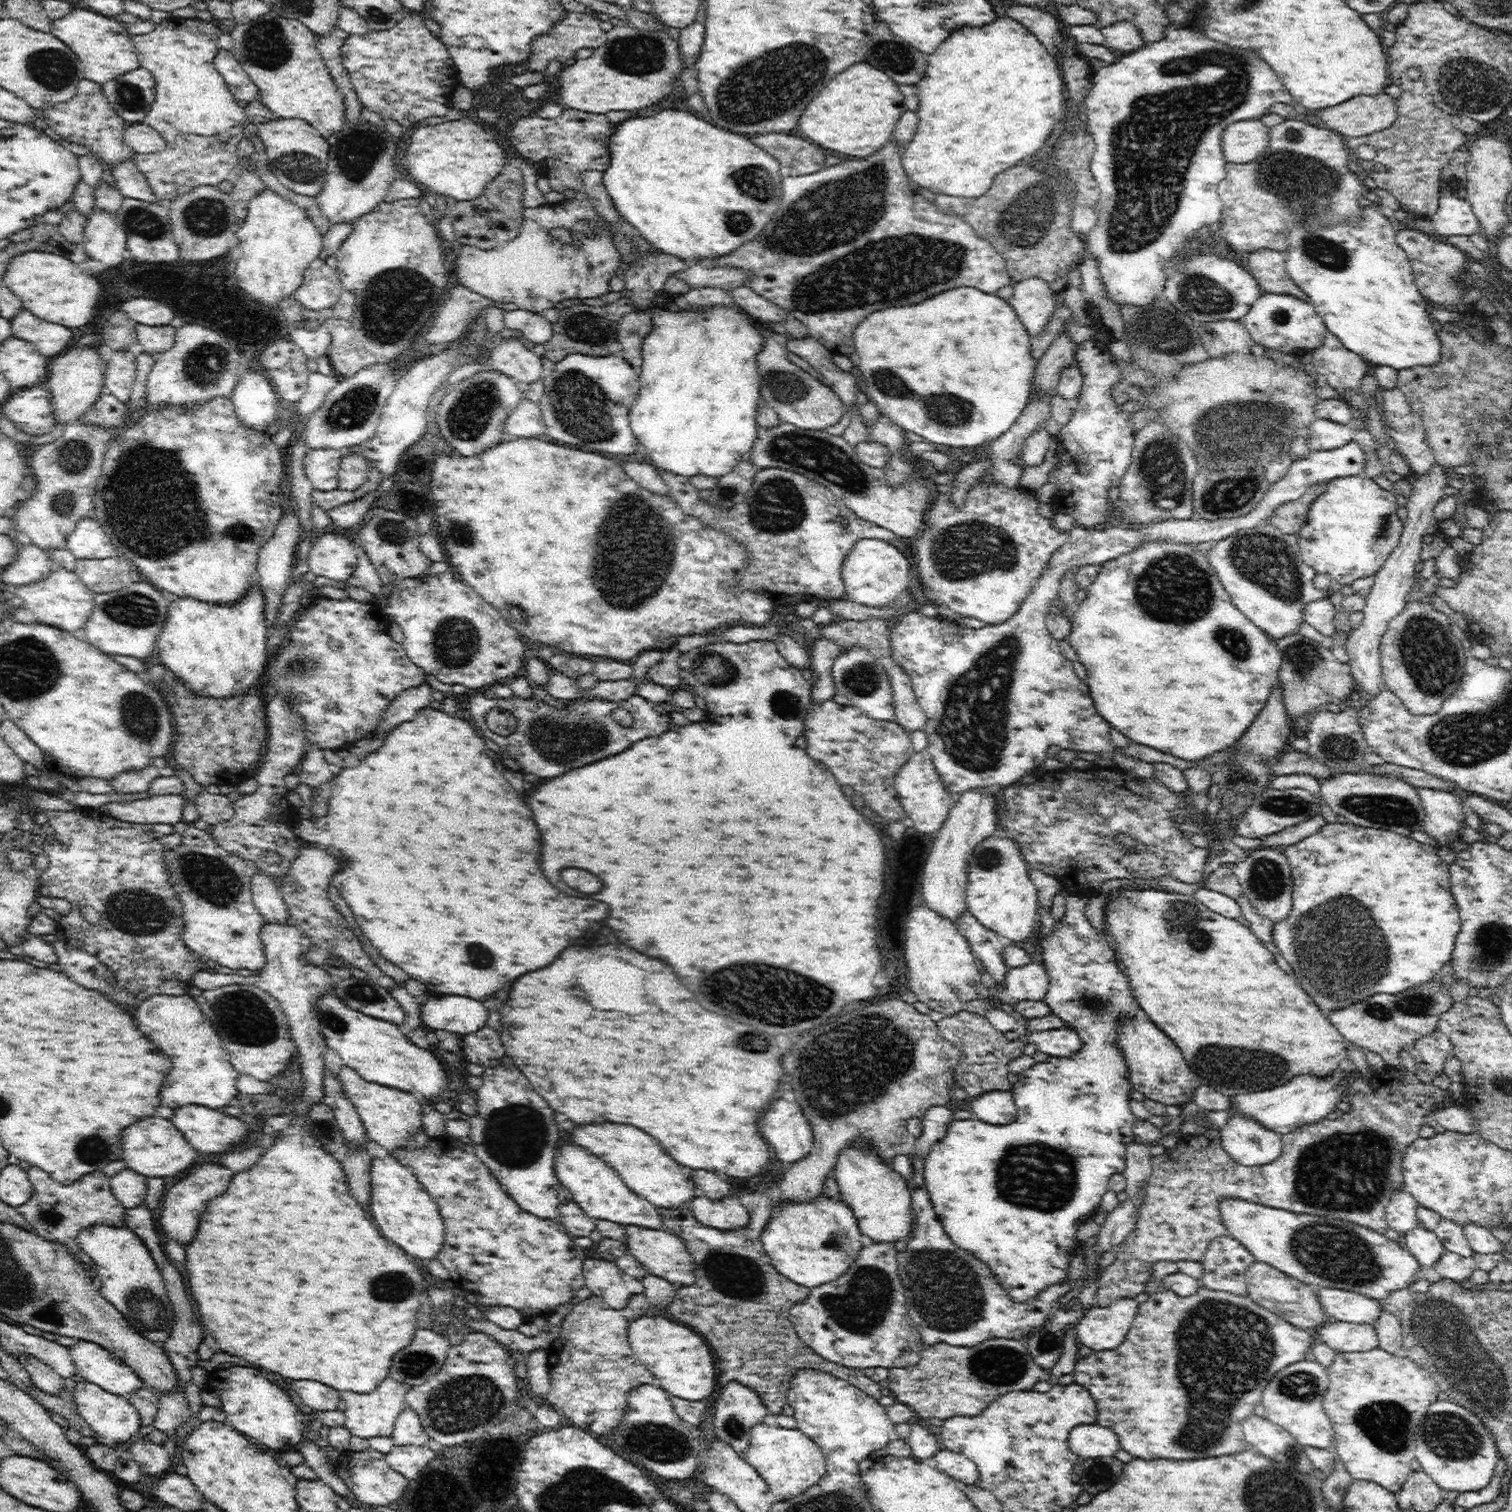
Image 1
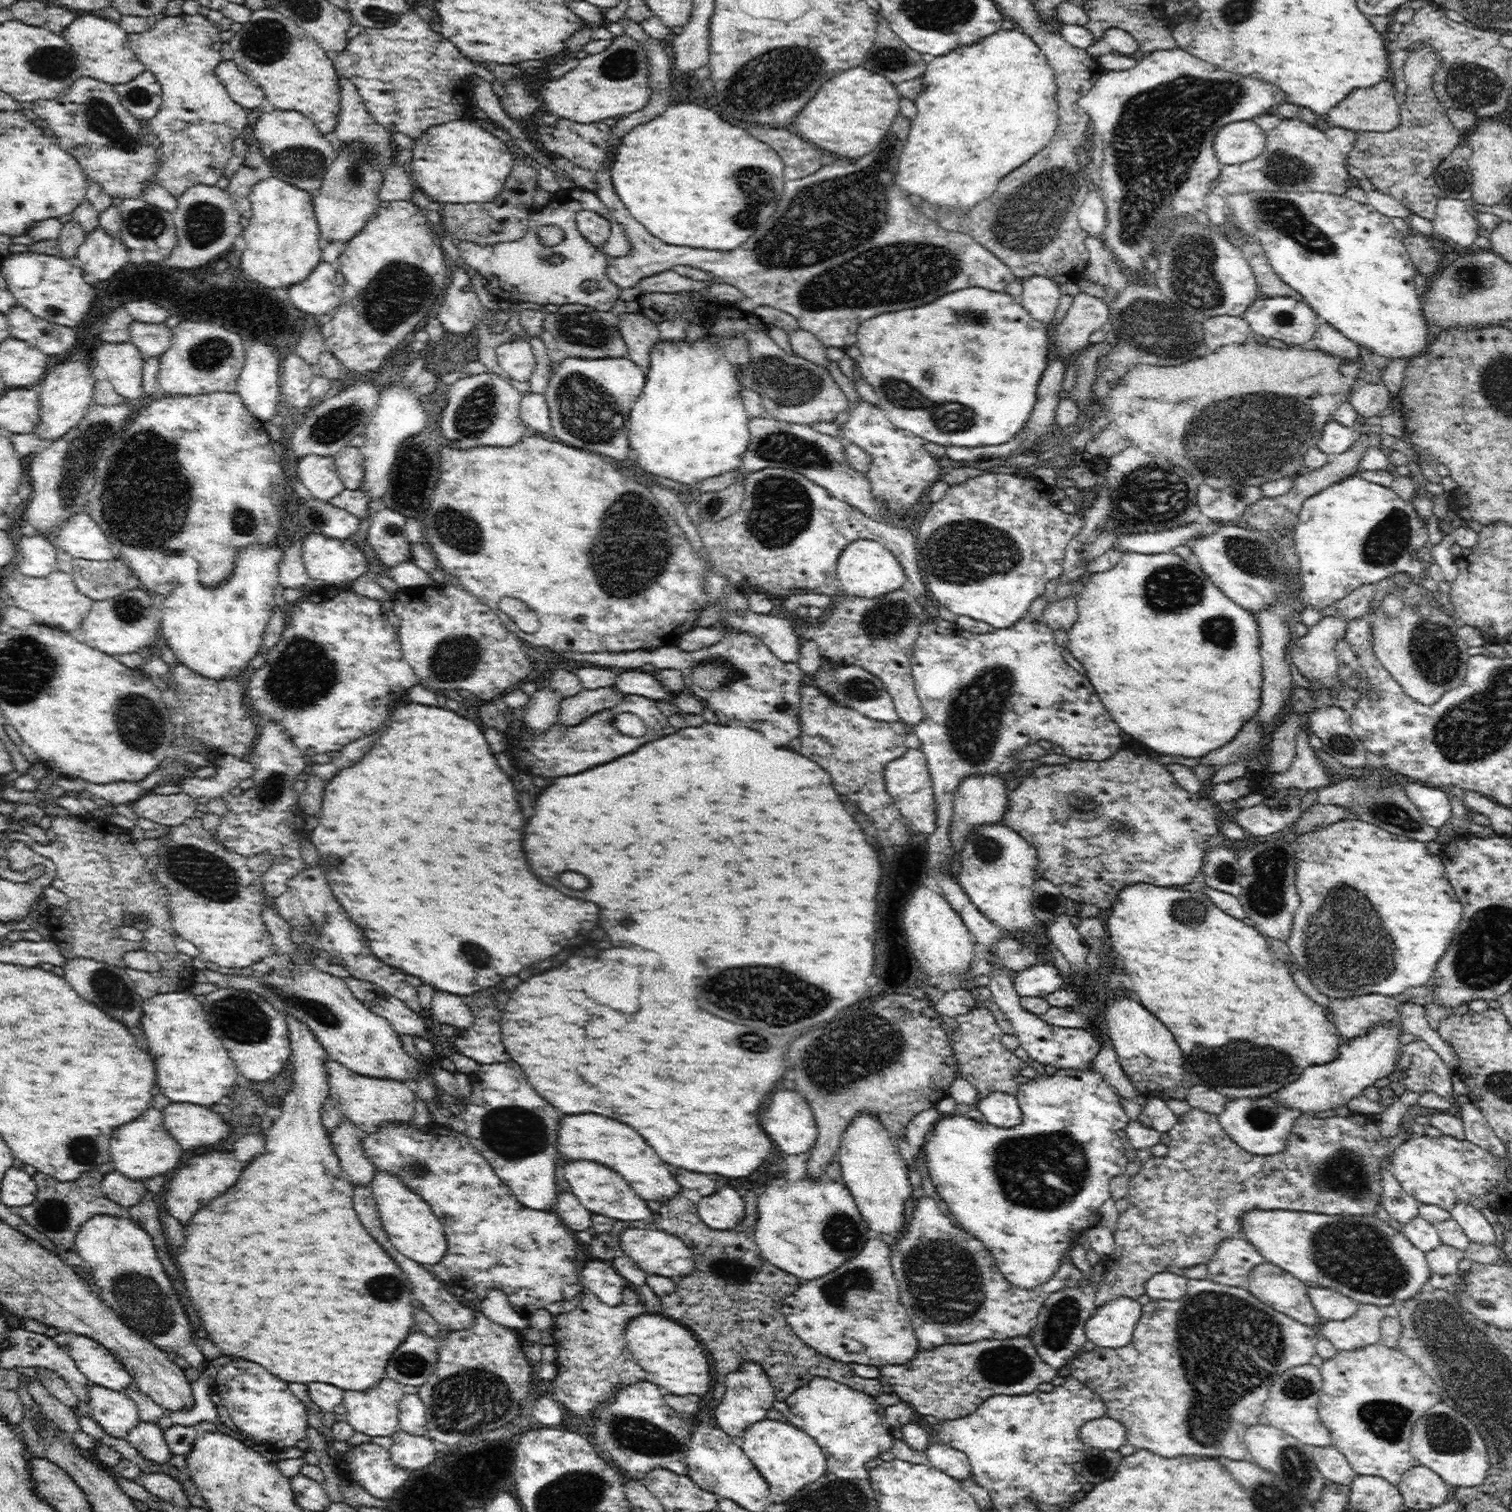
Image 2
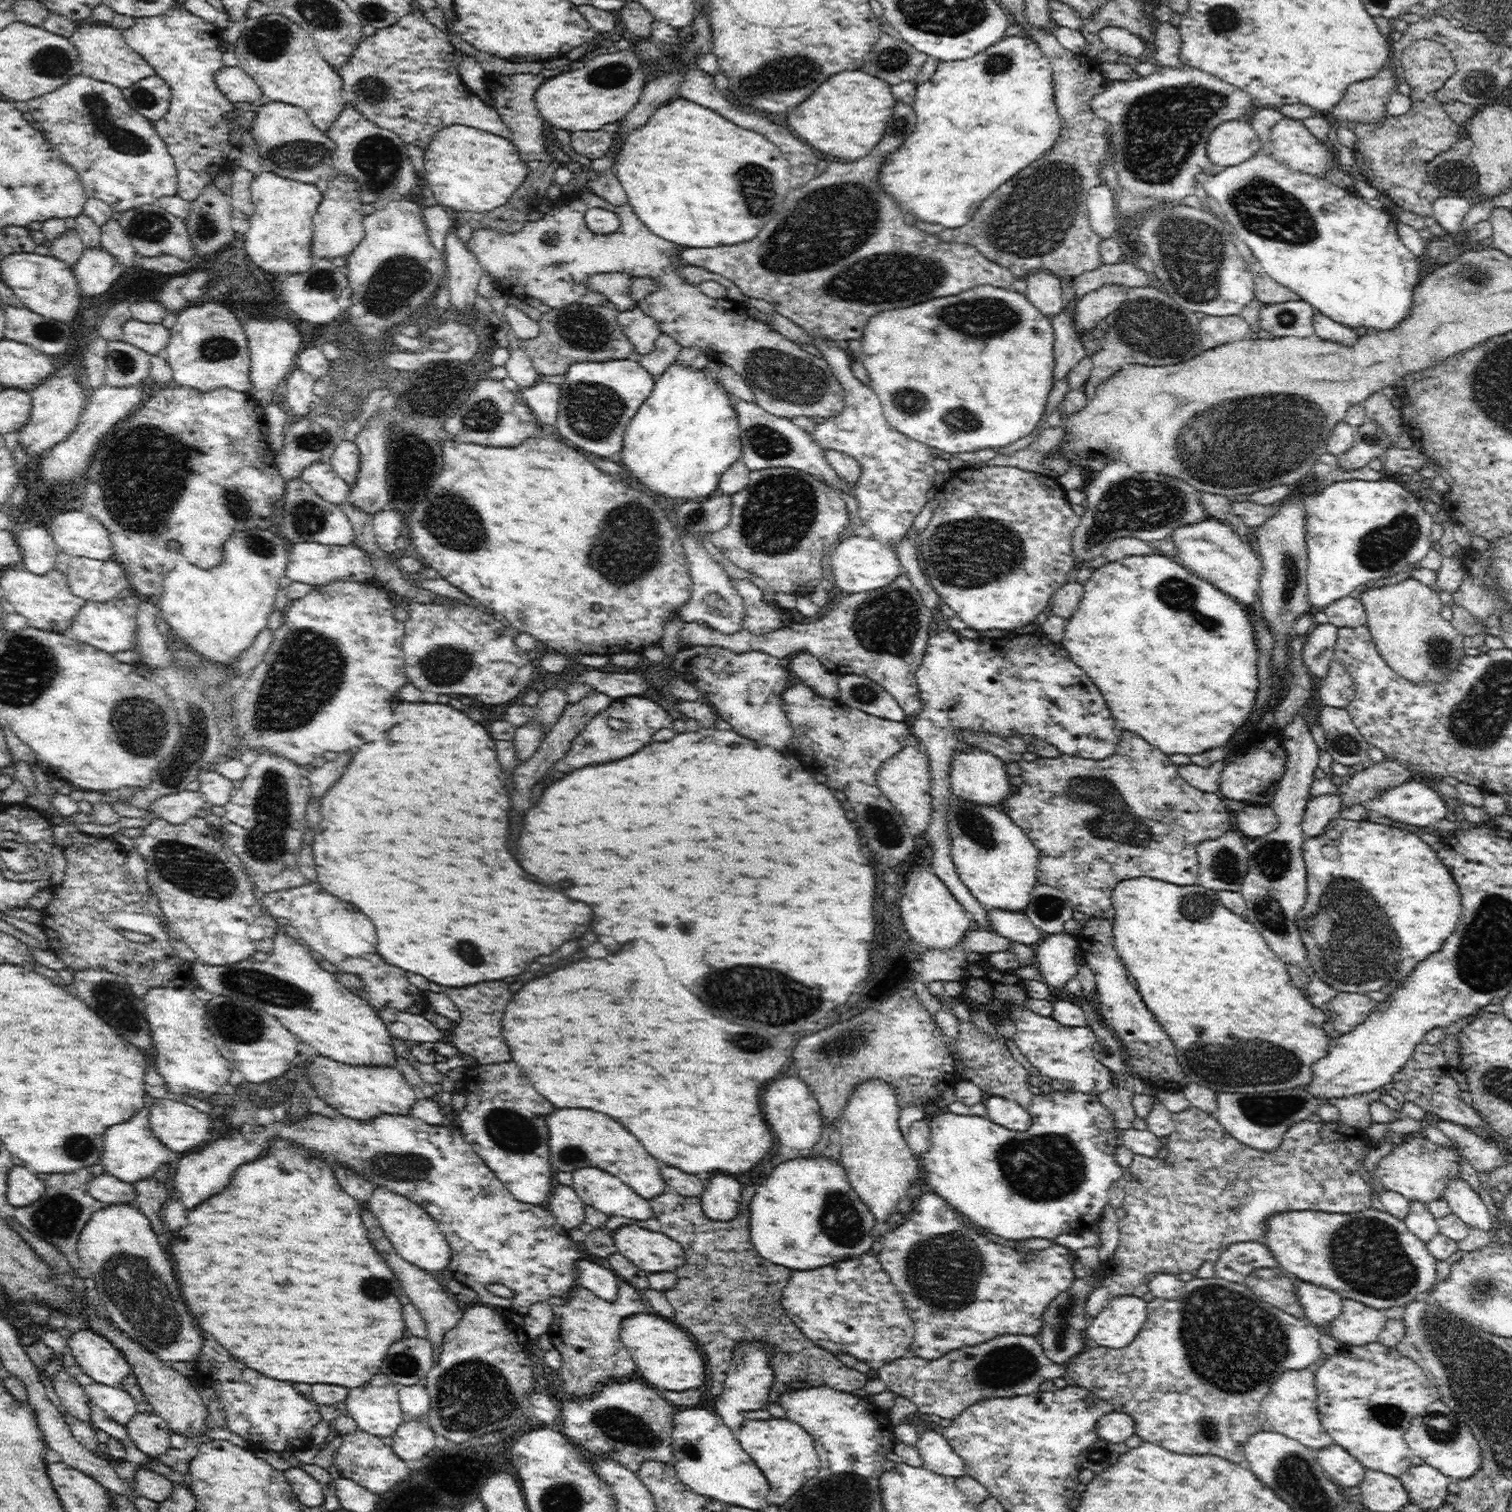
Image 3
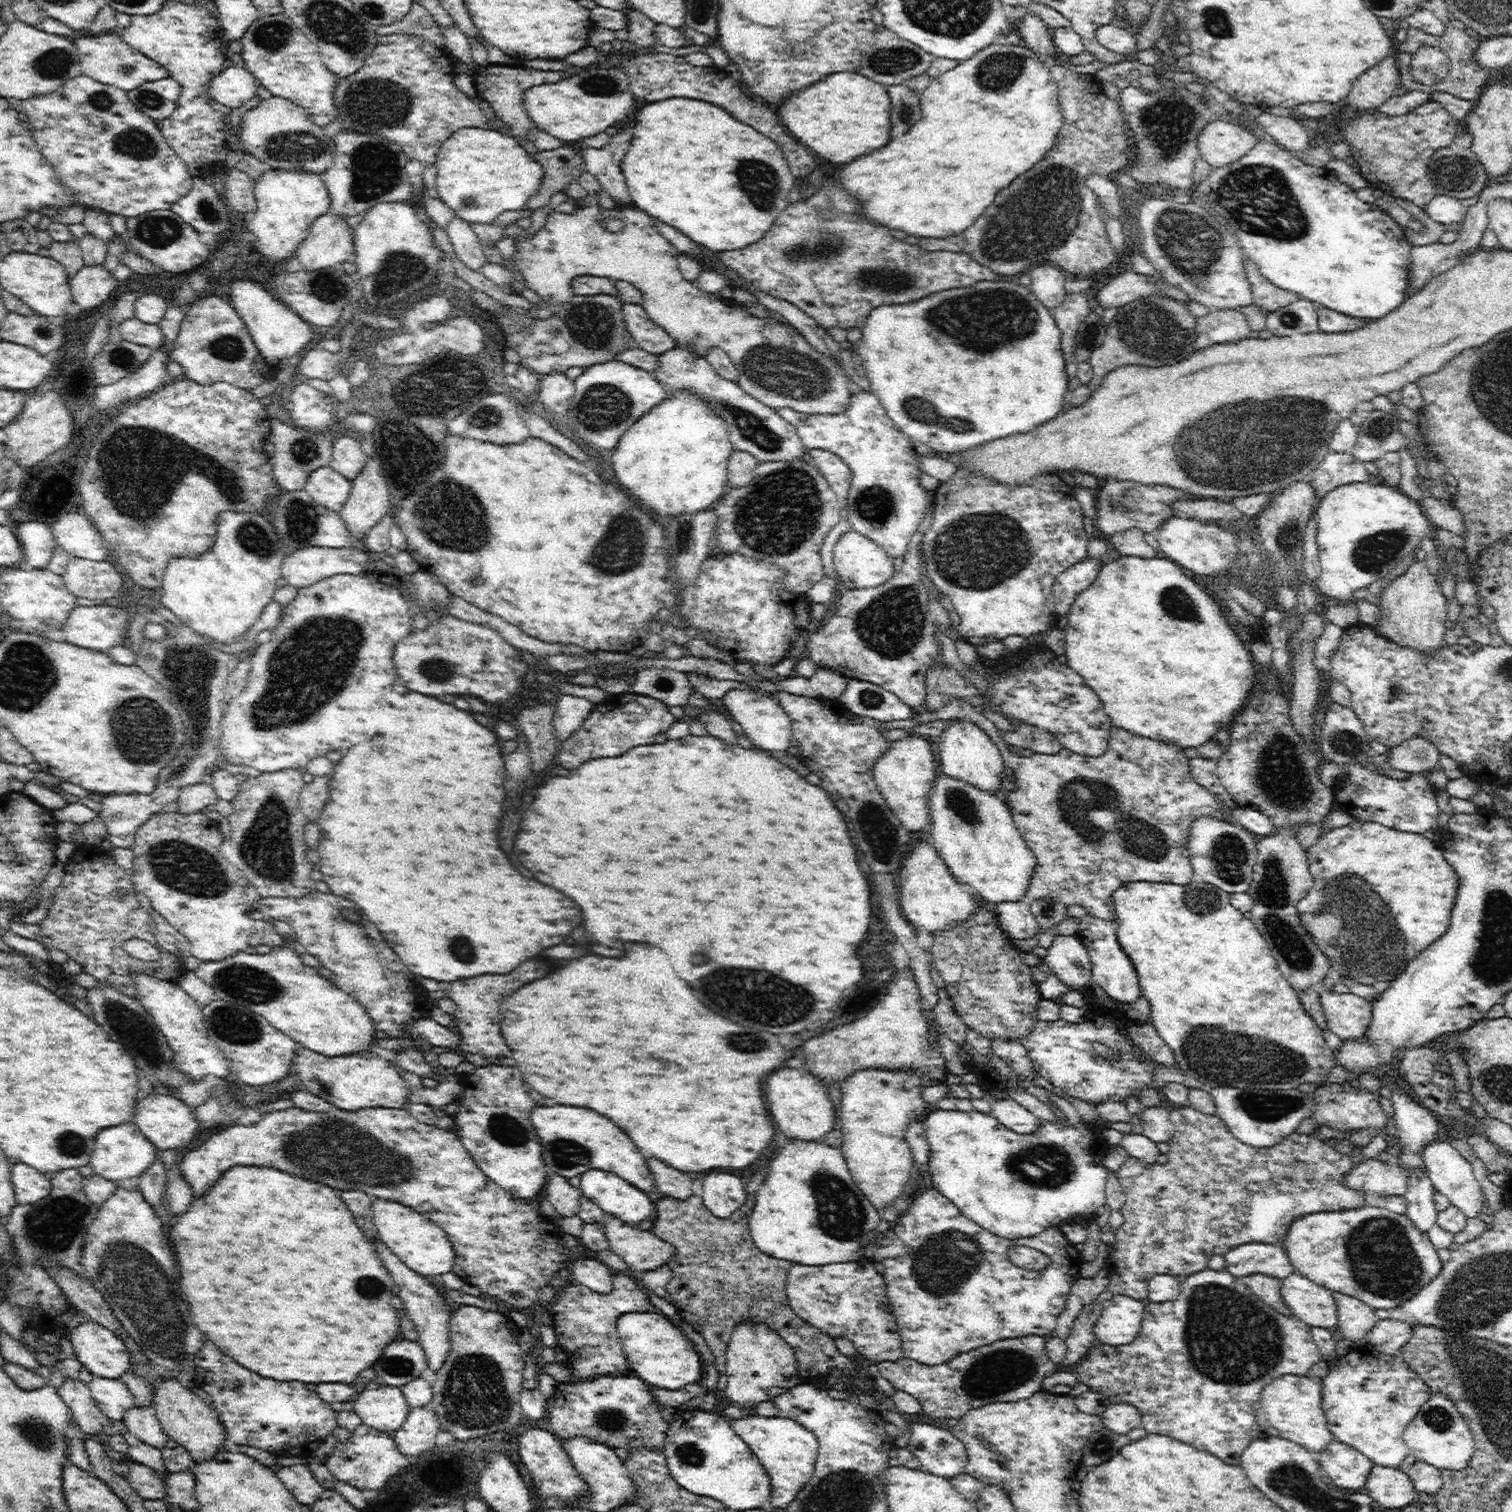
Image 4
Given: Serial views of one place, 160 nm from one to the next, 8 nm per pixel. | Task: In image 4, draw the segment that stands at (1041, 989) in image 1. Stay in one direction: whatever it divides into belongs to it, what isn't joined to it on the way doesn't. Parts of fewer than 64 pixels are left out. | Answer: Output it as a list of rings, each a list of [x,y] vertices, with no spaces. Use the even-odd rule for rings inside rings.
[[[1056,935],[1042,960],[1065,985],[1081,988],[1091,982],[1090,955],[1076,936]]]

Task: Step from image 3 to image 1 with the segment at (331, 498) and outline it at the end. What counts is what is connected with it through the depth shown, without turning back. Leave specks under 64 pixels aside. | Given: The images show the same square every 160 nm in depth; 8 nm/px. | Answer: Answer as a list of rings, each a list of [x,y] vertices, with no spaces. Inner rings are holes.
[[[324,447],[307,450],[304,459],[305,473],[316,490],[328,492],[338,489],[339,466],[346,452]]]

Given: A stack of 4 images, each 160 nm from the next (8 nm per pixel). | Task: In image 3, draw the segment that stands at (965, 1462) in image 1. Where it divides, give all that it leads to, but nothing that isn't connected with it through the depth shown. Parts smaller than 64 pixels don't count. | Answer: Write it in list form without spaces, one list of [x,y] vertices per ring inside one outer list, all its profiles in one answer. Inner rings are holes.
[[[939,1429],[925,1430],[919,1436],[916,1448],[922,1457],[924,1468],[954,1480],[965,1474],[963,1458],[954,1452]]]

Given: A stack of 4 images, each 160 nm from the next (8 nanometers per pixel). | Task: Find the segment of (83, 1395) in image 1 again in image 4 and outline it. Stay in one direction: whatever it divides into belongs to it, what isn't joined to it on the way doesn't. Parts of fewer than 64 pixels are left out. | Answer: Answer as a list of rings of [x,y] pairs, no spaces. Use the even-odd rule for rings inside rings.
[[[94,1376],[88,1385],[98,1408],[112,1421],[122,1421],[126,1411],[135,1404],[130,1389],[119,1379]]]

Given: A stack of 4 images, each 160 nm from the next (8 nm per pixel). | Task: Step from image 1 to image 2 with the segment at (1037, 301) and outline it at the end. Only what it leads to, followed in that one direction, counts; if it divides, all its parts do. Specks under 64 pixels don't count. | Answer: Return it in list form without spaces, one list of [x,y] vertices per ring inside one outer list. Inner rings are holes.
[[[1034,275],[1021,280],[1023,291],[1019,297],[1021,305],[1028,310],[1032,318],[1048,324],[1055,318],[1059,284],[1051,278]]]

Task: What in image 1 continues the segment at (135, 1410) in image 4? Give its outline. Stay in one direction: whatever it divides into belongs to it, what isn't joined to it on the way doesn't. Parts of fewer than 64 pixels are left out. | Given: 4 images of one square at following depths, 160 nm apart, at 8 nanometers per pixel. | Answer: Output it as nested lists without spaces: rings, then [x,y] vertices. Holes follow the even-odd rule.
[[[148,1437],[136,1440],[128,1448],[132,1458],[140,1465],[141,1474],[161,1477],[170,1466],[170,1452],[162,1445],[152,1443]]]

